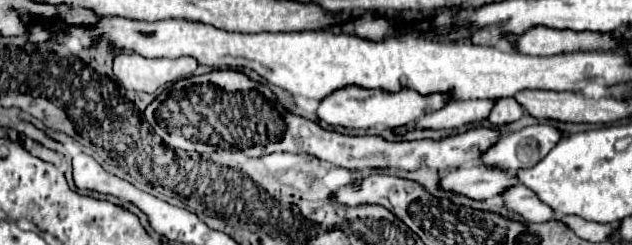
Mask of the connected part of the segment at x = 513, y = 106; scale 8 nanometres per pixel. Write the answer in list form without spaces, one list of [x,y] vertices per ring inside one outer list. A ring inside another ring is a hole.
[[[501,97],[493,105],[493,109],[489,113],[489,121],[495,127],[503,127],[503,125],[507,125],[511,121],[521,119],[523,113],[525,113],[525,109],[523,109],[523,105],[517,99],[513,99],[513,97]]]

